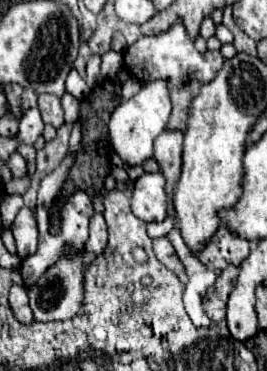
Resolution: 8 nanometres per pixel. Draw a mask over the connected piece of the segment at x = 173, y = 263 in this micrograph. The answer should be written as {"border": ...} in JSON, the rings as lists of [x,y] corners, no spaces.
{"border":[[[157,238],[157,240],[153,242],[153,248],[155,248],[157,258],[159,258],[171,272],[175,272],[181,282],[185,282],[185,280],[187,280],[187,278],[185,278],[185,266],[183,266],[183,262],[177,258],[173,244],[171,244],[167,238]]]}

